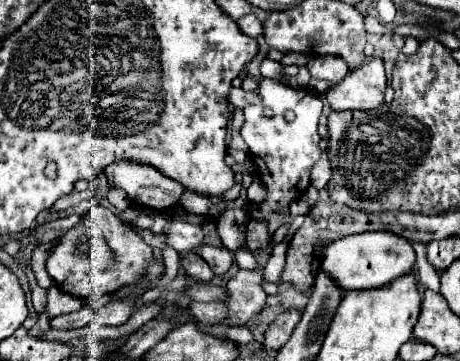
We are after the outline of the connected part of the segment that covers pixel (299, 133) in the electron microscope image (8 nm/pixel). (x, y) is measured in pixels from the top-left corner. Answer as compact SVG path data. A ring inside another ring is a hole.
M286 86L286 108L292 110L296 114L296 118L292 122L286 122L282 114L274 114L272 118L266 118L262 114L262 106L248 106L244 108L244 118L246 114L252 116L252 124L258 128L246 128L246 120L240 128L240 134L244 138L244 142L248 144L250 156L254 160L254 164L260 168L260 178L262 184L266 186L266 200L262 206L256 206L250 212L252 220L260 220L260 222L268 222L270 212L274 210L282 210L288 212L288 204L292 200L296 200L300 194L304 194L304 190L310 186L310 170L312 166L320 160L320 136L318 136L318 118L322 114L322 100L312 94L308 88L306 90L292 90L290 86Z

